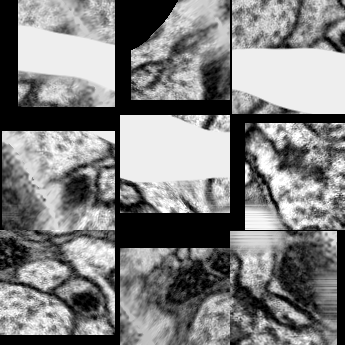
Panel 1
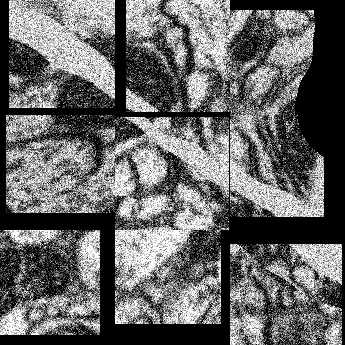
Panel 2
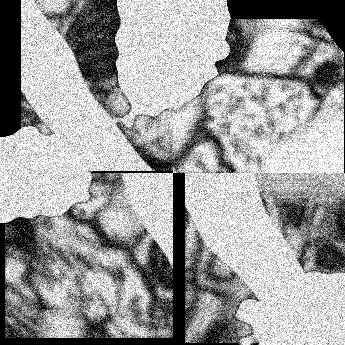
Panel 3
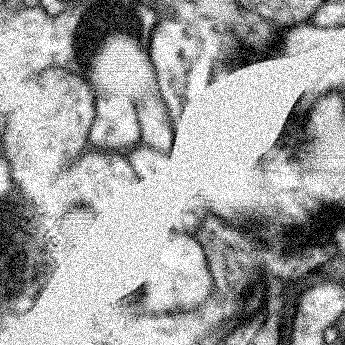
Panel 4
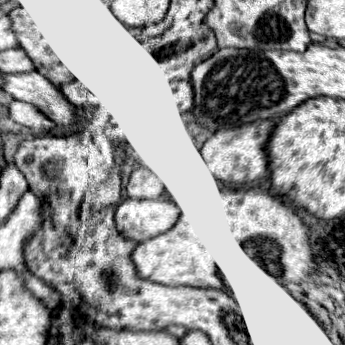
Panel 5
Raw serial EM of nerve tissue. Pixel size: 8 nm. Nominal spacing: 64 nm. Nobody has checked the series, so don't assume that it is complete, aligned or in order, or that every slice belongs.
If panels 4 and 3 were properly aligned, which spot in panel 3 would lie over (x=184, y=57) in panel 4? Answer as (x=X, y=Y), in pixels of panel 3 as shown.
(x=123, y=290)

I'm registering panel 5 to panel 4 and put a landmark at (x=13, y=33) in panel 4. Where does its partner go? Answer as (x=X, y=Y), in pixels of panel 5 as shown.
(x=344, y=63)

